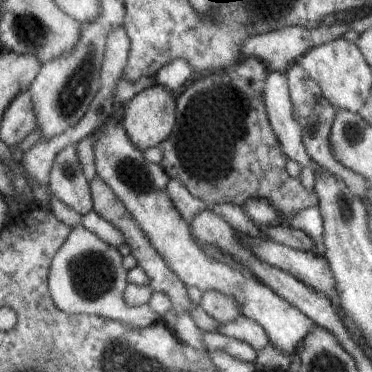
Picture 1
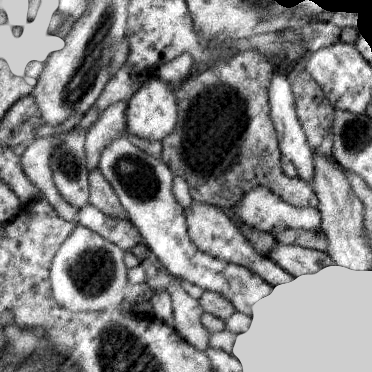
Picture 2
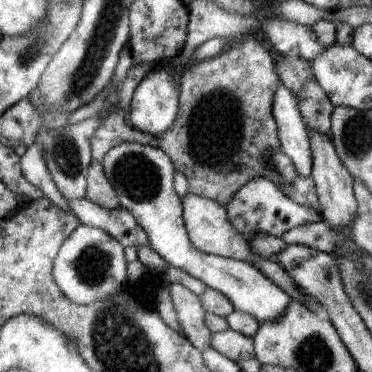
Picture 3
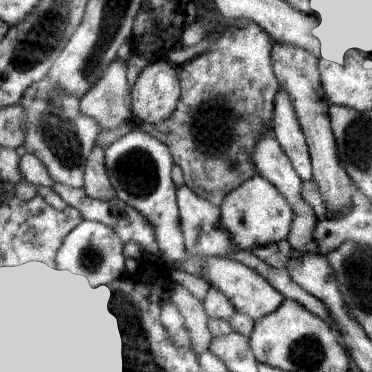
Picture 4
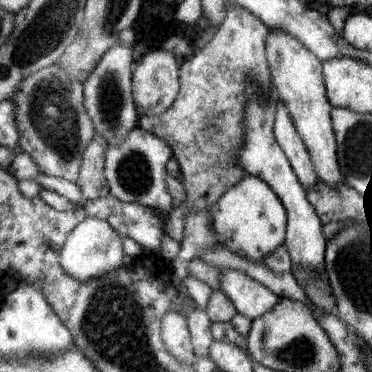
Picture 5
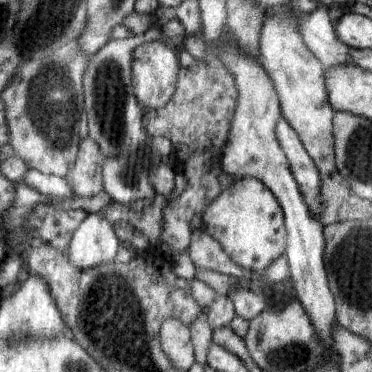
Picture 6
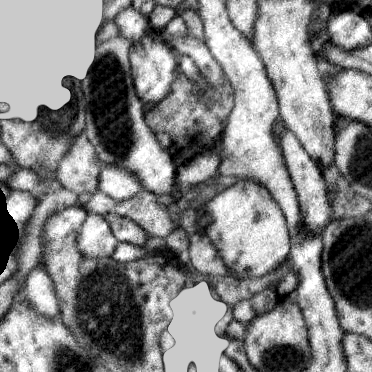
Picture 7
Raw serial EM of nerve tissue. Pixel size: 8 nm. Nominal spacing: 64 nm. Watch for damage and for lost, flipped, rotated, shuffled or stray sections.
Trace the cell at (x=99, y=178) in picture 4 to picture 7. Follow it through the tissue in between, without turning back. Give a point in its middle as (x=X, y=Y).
(x=80, y=173)

